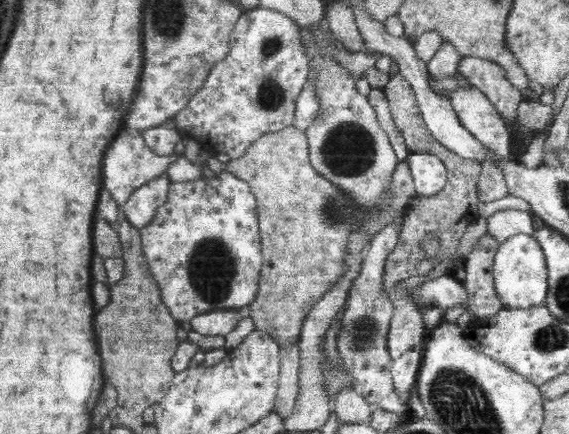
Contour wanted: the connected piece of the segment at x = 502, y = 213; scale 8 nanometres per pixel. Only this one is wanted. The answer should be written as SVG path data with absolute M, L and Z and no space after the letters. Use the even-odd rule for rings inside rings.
M518 209L498 210L492 217L487 217L487 234L499 244L510 239L510 236L533 235L535 228L531 216L529 212Z

